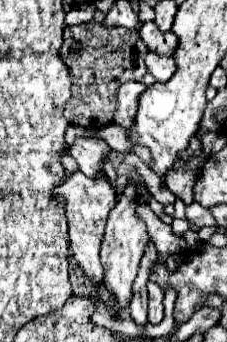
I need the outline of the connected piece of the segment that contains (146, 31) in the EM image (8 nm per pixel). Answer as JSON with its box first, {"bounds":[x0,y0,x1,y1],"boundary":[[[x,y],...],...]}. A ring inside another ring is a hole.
{"bounds":[140,21,178,55],"boundary":[[[148,21],[148,23],[142,25],[140,37],[146,41],[148,49],[154,51],[154,53],[158,53],[158,55],[172,55],[174,49],[178,47],[176,35],[172,31],[162,33],[154,21]]]}

